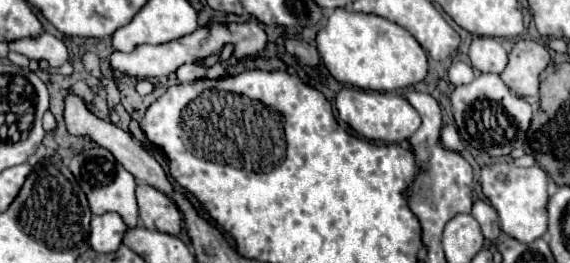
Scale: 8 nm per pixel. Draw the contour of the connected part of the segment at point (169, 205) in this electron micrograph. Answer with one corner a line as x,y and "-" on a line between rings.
139,183
137,185
137,203
139,203
139,217
141,223
149,229
155,227
157,231
179,235
183,229
183,213
175,205
175,201
165,195
163,191

